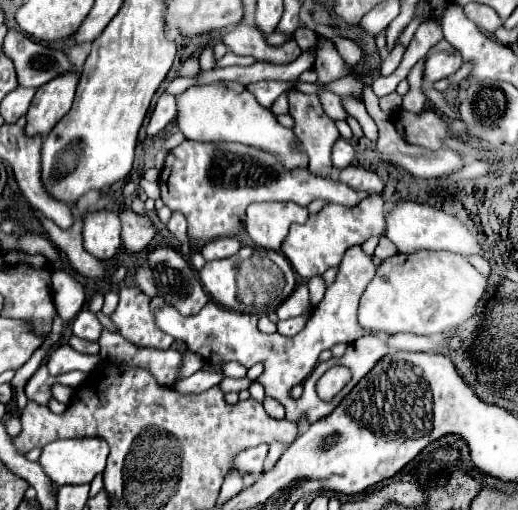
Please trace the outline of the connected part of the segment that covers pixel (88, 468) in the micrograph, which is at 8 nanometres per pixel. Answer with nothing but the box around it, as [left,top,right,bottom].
[39,436,109,486]

